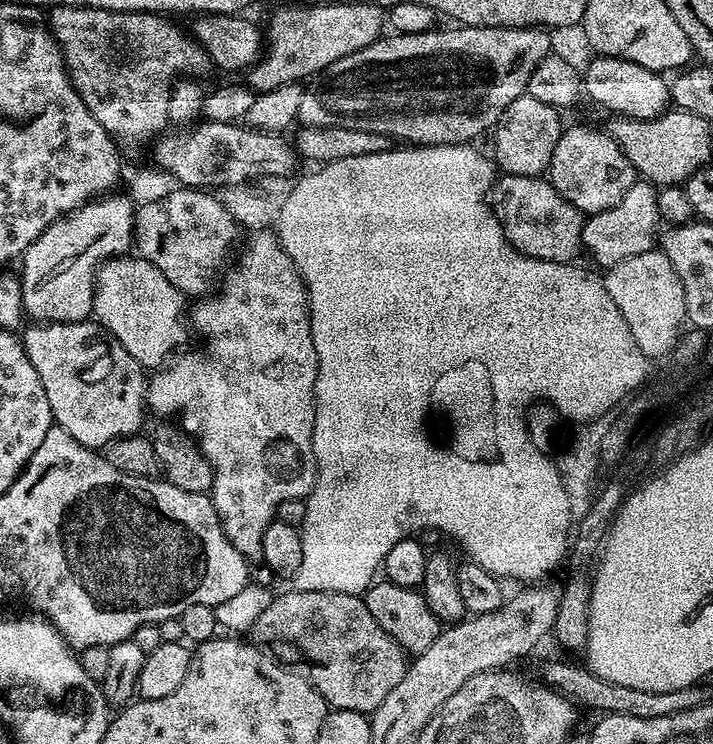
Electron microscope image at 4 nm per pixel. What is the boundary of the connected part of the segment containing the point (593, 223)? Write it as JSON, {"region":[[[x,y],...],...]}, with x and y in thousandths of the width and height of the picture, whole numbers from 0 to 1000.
{"region":[[[895,245],[889,250],[884,250],[884,255],[878,255],[878,261],[872,266],[872,272],[867,272],[867,277],[856,277],[856,282],[844,282],[843,285],[829,286],[819,297],[819,308],[816,309],[816,320],[813,321],[815,329],[822,335],[822,339],[826,339],[839,353],[843,355],[847,363],[858,360],[867,352],[872,352],[878,347],[889,347],[889,341],[906,341],[907,339],[916,337],[923,328],[923,312],[920,317],[920,305],[927,305],[928,297],[926,294],[926,284],[920,276],[920,259],[921,254],[916,249],[907,245]]]}

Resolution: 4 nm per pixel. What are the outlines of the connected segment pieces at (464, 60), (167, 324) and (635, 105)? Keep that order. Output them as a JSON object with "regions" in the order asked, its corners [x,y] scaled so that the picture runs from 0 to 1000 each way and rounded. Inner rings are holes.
{"regions":[[[[628,35],[624,43],[607,40],[592,46],[539,46],[519,62],[502,67],[496,73],[485,73],[485,78],[474,78],[463,89],[457,89],[442,103],[431,109],[424,137],[418,137],[418,161],[422,168],[435,172],[501,172],[519,175],[530,180],[541,180],[546,185],[571,191],[578,196],[604,196],[607,194],[656,194],[666,183],[673,183],[679,176],[694,173],[696,165],[704,159],[710,142],[736,128],[743,110],[743,99],[749,99],[749,89],[760,83],[760,78],[771,74],[769,65],[770,44],[760,38],[658,38],[655,35]]],[[[175,341],[149,349],[135,363],[129,390],[133,434],[171,460],[171,465],[177,465],[177,470],[203,497],[223,496],[248,472],[247,461],[258,452],[252,442],[252,418],[258,407],[259,399],[243,382],[233,379],[222,358],[189,343]]],[[[836,75],[816,97],[816,118],[842,145],[884,161],[916,161],[938,149],[940,113],[927,98],[906,94],[895,83],[870,75]]]]}

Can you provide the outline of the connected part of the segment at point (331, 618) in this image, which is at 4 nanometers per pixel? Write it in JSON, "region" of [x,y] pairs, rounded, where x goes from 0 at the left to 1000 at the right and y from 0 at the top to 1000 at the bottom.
{"region":[[[405,793],[391,801],[383,800],[373,820],[367,820],[351,848],[352,864],[360,871],[370,872],[381,886],[410,899],[460,946],[461,953],[496,954],[520,960],[564,917],[567,902],[572,898],[574,888],[569,878],[530,836],[525,836],[525,825],[513,820],[509,805],[504,800],[492,801],[484,796],[453,796],[452,793],[429,793],[417,796]]]}

